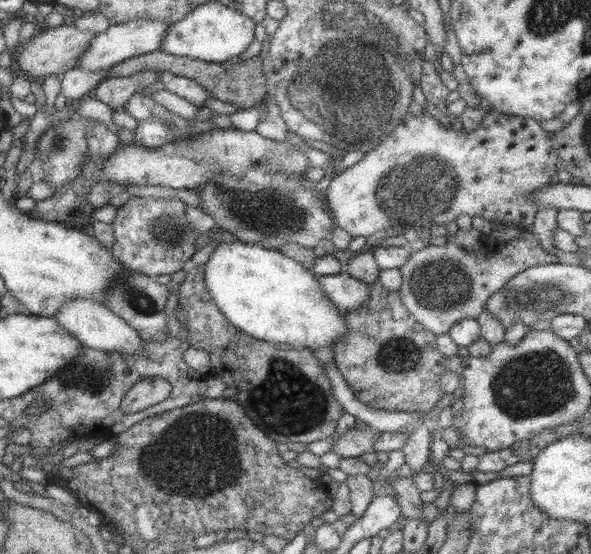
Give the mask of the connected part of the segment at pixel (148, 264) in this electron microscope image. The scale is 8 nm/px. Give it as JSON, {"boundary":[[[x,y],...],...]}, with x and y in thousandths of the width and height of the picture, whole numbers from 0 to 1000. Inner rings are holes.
{"boundary":[[[223,356],[196,377],[191,399],[193,437],[188,457],[220,489],[264,502],[308,486],[330,457],[335,422],[311,388],[313,368],[299,357]]]}

